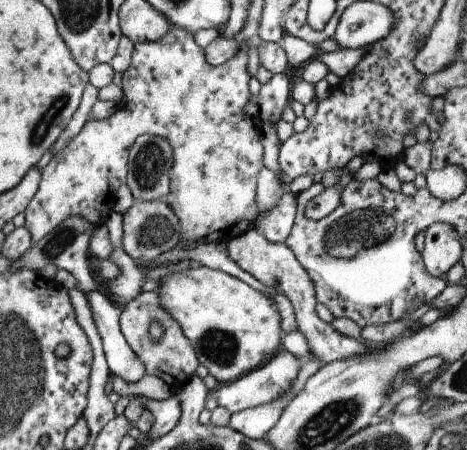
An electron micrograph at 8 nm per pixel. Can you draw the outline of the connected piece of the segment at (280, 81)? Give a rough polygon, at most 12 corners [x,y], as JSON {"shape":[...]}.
{"shape":[[274,74],[252,98],[262,122],[276,124],[290,102],[288,74]]}

